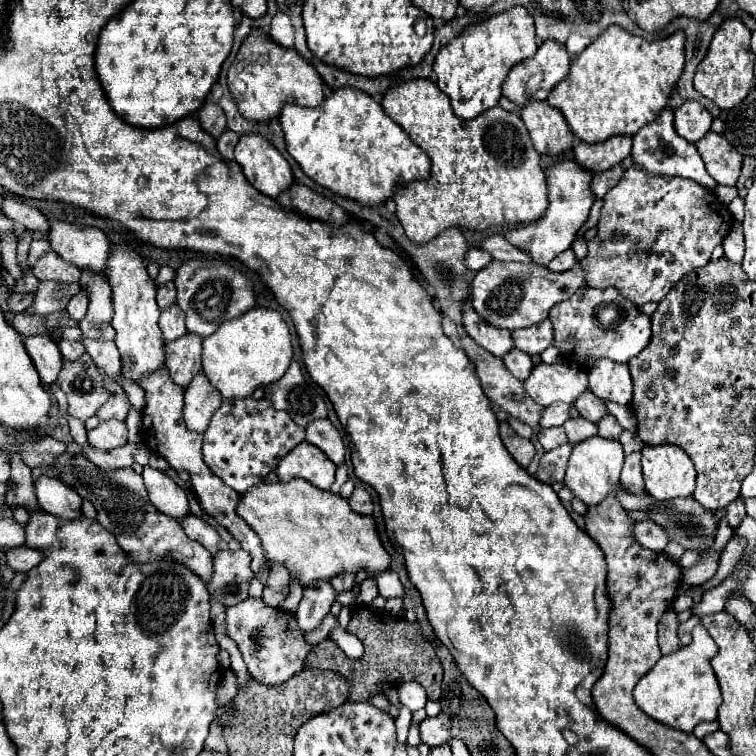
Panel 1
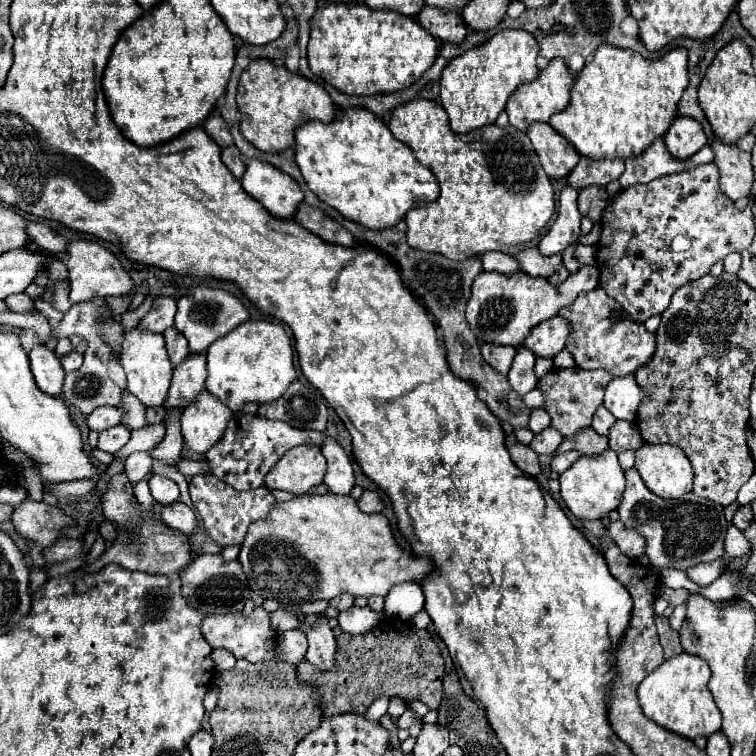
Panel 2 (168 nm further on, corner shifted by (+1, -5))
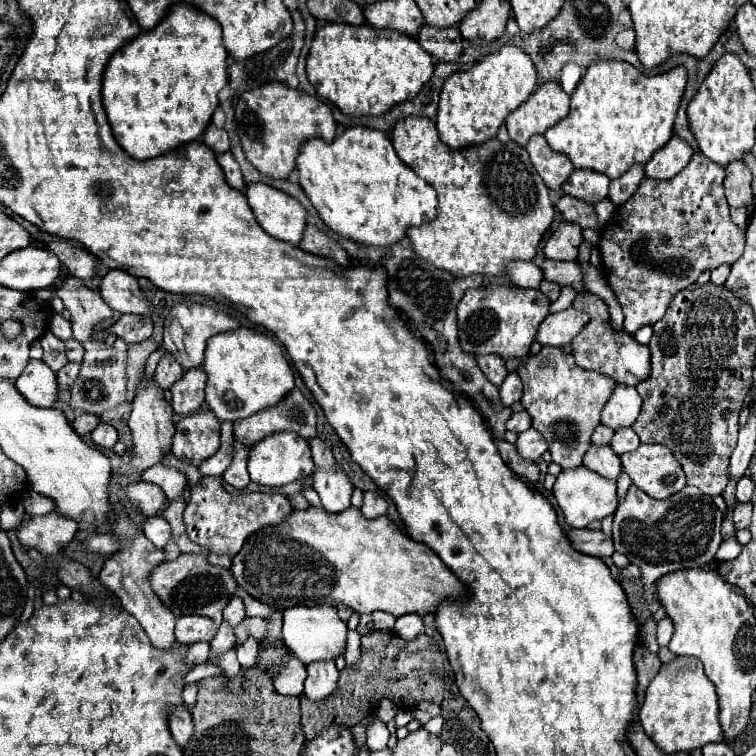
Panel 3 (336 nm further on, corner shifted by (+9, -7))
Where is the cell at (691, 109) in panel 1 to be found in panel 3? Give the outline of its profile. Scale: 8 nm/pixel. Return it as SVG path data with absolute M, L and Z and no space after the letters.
M672 136L670 142L652 156L644 170L646 176L652 180L670 180L690 162L690 158L692 148L684 140L678 140L678 136Z

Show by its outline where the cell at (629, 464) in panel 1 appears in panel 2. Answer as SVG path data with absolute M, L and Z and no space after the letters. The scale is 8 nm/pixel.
M636 468L626 470L626 490L618 512L628 528L646 536L646 556L658 570L686 570L700 562L712 562L724 552L726 518L722 506L714 506L714 502L706 498L696 498L694 492L688 492L678 500L662 500L644 486Z

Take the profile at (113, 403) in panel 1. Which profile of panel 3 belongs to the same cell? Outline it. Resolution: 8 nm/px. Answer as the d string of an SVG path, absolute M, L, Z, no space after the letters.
M82 414L82 416L78 416L74 422L72 422L72 428L74 428L74 432L76 434L80 434L80 436L84 436L84 434L90 434L96 426L98 426L98 416L96 414Z

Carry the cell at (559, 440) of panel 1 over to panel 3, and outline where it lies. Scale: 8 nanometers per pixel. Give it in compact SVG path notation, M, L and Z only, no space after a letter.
M528 428L526 432L518 434L516 448L518 448L518 454L522 458L536 462L548 450L548 444L546 444L546 440L542 438L542 434L536 428Z

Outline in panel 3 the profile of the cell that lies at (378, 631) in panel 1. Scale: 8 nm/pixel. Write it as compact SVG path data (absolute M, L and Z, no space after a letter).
M370 632L362 636L362 656L356 666L344 668L340 672L338 690L324 702L312 702L300 696L302 702L302 730L306 742L314 740L322 730L330 726L354 726L358 724L364 714L374 712L378 700L388 698L398 708L400 706L414 706L422 700L440 704L444 700L444 664L442 652L438 644L420 634L412 642L404 642L394 632Z

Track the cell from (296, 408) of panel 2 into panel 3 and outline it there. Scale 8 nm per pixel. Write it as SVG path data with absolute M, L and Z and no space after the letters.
M294 388L282 404L234 422L234 438L244 446L252 446L262 440L262 436L286 428L298 432L306 440L316 438L316 410L298 388Z

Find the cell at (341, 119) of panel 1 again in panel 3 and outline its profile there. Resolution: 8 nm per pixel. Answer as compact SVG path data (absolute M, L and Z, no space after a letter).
M354 126L336 136L332 144L316 138L304 142L298 156L298 178L324 224L358 244L396 244L410 226L436 218L436 190L402 164L390 138L378 130Z

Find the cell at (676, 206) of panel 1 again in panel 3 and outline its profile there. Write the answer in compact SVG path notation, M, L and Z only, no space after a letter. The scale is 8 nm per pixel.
M696 152L688 166L672 180L658 182L644 178L636 194L626 204L622 204L622 208L616 208L614 216L604 226L598 246L602 252L602 272L608 280L608 286L620 300L624 310L624 330L628 334L634 334L646 324L656 324L662 320L672 298L680 290L692 286L702 272L714 270L722 264L734 264L738 256L742 256L746 236L744 230L730 220L730 208L724 196L722 180L724 168Z

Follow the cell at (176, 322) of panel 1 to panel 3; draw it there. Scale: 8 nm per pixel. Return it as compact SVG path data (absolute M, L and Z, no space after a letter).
M162 356L156 368L156 376L154 380L158 382L158 386L162 390L170 390L174 382L178 382L184 374L184 368L180 364L174 364L174 360L170 360L170 356Z

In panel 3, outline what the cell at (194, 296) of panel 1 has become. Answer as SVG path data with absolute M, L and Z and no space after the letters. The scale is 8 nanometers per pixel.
M180 302L172 308L168 320L166 320L166 326L164 326L164 344L162 348L158 350L158 356L162 352L170 352L174 356L174 360L184 368L184 370L190 370L190 368L198 368L202 366L204 362L204 348L206 348L206 342L210 336L216 336L216 334L222 334L222 332L232 332L238 328L238 322L224 314L224 312L218 312L210 306L202 306L202 304L192 304L192 302Z

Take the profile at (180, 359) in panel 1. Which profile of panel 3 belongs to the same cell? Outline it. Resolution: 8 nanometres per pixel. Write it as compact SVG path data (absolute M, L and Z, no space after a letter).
M194 368L184 372L182 380L174 384L172 392L172 408L178 416L186 416L196 412L204 402L204 388L206 388L206 372L202 368Z

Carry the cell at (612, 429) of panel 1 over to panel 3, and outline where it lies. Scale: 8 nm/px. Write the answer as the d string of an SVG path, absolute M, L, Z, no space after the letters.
M620 428L620 430L616 430L614 440L612 440L612 450L618 456L622 456L622 454L626 454L630 450L636 450L638 446L640 446L640 438L638 438L638 434L632 428Z

